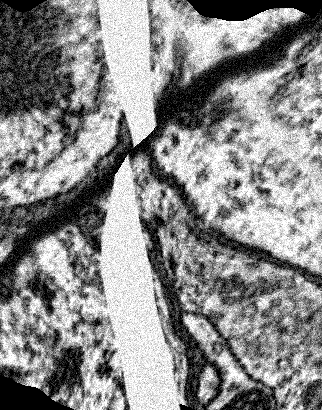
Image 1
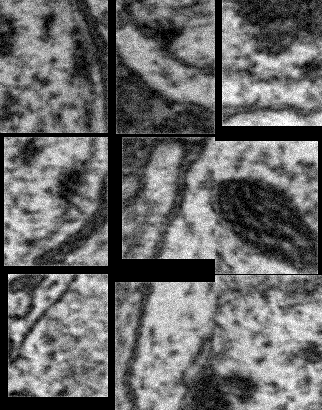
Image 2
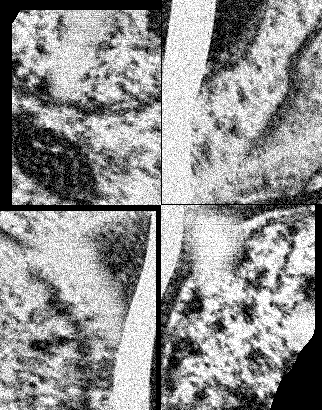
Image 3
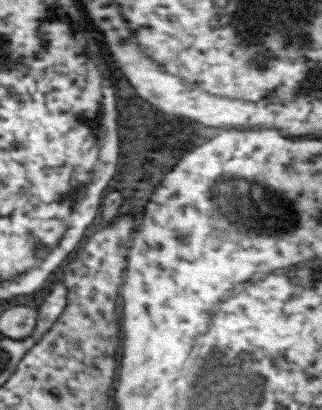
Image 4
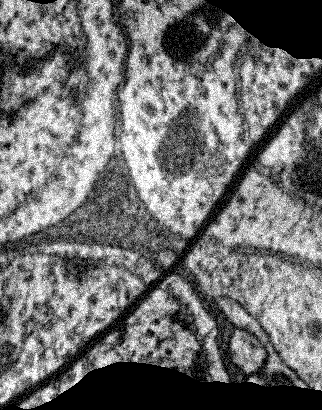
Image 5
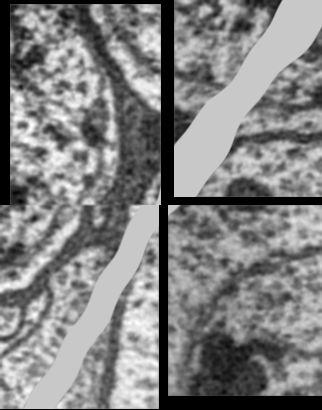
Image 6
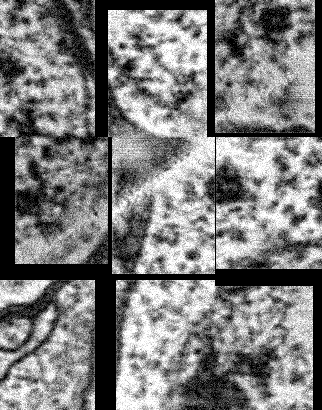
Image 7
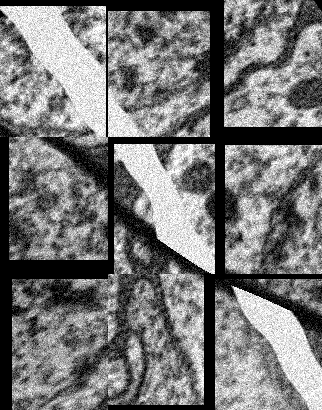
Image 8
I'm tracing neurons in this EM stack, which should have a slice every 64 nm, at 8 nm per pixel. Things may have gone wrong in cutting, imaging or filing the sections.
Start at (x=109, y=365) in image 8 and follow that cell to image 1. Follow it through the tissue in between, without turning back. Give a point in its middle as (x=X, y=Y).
(x=207, y=388)

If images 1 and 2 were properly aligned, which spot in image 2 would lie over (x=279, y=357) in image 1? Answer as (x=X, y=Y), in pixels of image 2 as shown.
(x=49, y=352)

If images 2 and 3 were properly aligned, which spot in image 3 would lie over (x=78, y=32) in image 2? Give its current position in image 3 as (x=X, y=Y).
(x=169, y=376)

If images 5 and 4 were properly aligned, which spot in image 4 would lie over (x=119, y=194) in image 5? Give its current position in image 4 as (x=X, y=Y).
(x=173, y=143)

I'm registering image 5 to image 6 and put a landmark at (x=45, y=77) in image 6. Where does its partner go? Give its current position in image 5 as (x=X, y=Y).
(x=29, y=314)

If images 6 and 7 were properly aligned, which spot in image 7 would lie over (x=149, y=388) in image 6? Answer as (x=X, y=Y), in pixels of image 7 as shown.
(x=153, y=384)

